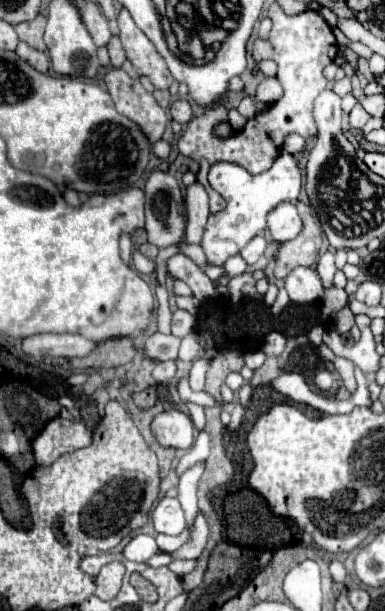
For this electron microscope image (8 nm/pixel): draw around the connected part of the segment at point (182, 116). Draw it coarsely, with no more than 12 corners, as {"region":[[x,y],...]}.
{"region":[[185,98],[173,102],[171,116],[179,124],[191,120],[191,104]]}

